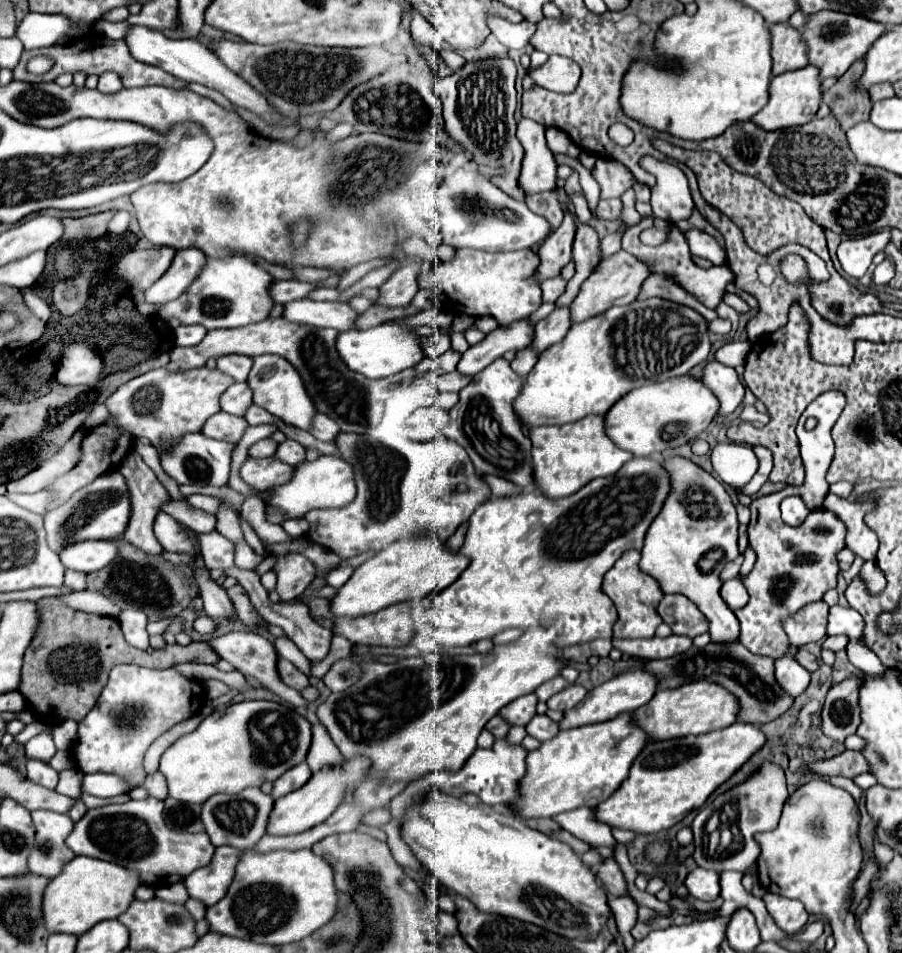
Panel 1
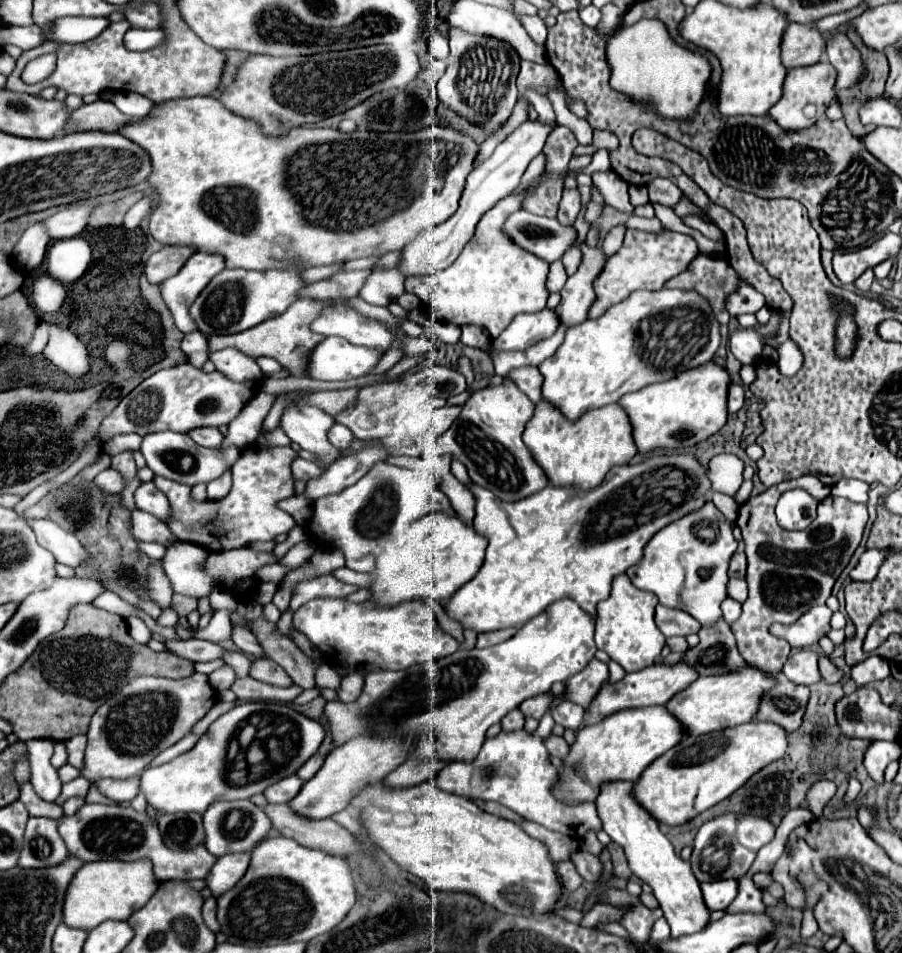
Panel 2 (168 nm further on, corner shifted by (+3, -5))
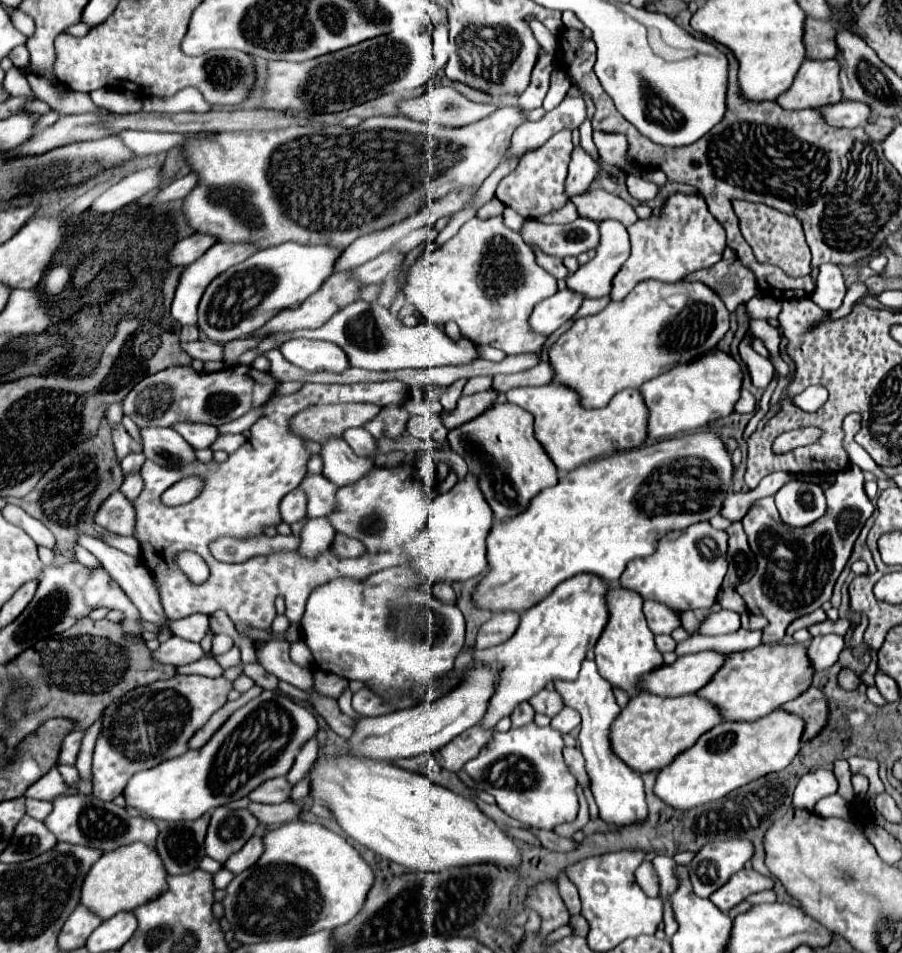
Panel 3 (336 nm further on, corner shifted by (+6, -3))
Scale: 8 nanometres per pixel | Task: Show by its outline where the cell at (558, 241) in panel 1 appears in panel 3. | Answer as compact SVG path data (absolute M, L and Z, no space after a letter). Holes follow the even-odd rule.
M583 148L573 150L571 164L569 164L569 176L565 180L565 192L567 192L569 200L573 196L579 196L589 190L589 184L593 182L597 168L599 168L599 164L593 162L591 156L587 152L583 152Z

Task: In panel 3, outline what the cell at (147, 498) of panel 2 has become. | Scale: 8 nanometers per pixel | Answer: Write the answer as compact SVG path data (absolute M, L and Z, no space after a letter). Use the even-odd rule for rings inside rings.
M129 474L125 476L125 482L121 486L121 492L127 496L127 500L135 500L143 492L143 480L139 474Z

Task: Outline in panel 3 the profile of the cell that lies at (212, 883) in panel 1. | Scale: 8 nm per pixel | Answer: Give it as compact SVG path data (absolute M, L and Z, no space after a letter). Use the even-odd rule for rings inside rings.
M253 836L239 852L235 852L235 856L229 856L229 860L227 860L227 864L223 864L223 868L227 868L233 874L241 874L249 866L253 866L261 854L263 854L263 842L259 836Z

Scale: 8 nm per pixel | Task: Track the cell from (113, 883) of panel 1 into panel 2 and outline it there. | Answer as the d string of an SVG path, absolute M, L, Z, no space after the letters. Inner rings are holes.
M102 860L86 862L82 870L70 882L64 902L64 922L74 928L92 930L106 920L128 920L132 912L140 910L158 890L158 878L154 876L150 860Z

